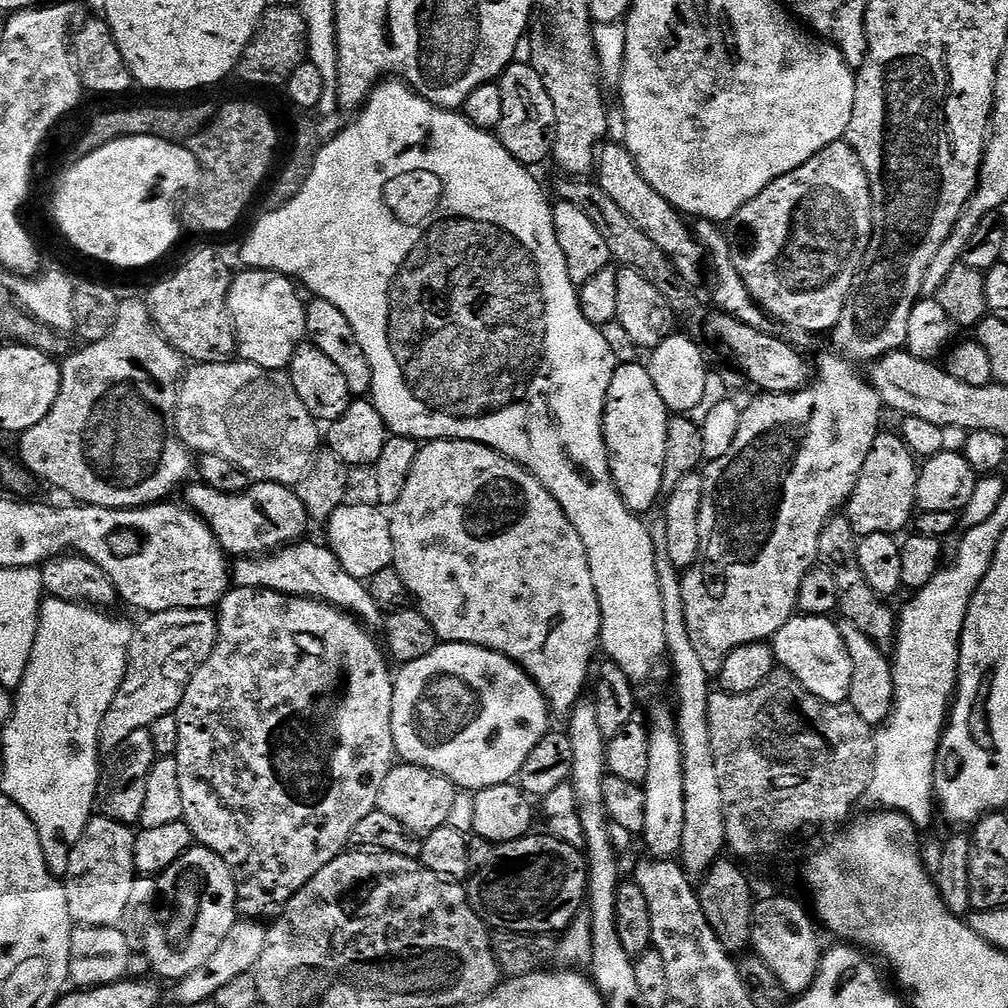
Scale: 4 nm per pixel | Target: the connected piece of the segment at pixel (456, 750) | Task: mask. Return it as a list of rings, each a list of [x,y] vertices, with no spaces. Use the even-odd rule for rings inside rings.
[[[447,642],[437,643],[426,658],[418,658],[418,662],[410,662],[403,665],[394,676],[392,685],[392,733],[394,734],[394,746],[396,756],[403,763],[422,766],[426,770],[434,770],[445,776],[450,783],[455,784],[457,789],[467,790],[473,794],[481,792],[486,786],[498,786],[499,784],[511,784],[519,777],[522,770],[522,762],[526,762],[530,750],[542,742],[542,738],[550,731],[548,716],[550,709],[548,699],[538,690],[538,686],[525,674],[510,657],[501,652],[495,652],[492,648],[483,648],[473,644],[449,644]]]

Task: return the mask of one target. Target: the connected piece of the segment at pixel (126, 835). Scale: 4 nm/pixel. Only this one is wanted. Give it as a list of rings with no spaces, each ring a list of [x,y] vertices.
[[[93,815],[82,838],[72,848],[70,866],[62,878],[66,902],[77,925],[107,928],[119,925],[122,914],[126,914],[126,902],[130,902],[130,890],[134,890],[138,878],[134,862],[135,841],[136,832],[129,825]]]

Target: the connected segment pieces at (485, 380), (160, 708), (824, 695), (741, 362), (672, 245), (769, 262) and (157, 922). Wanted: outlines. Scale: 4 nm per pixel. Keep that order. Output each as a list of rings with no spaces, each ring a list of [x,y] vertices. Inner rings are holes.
[[[388,78],[377,84],[368,96],[367,104],[359,109],[349,120],[352,121],[329,144],[327,141],[321,147],[318,158],[310,170],[310,178],[306,178],[306,186],[302,186],[300,193],[290,202],[286,202],[286,206],[282,206],[273,212],[264,212],[261,215],[261,220],[253,226],[252,233],[245,238],[244,245],[240,248],[240,260],[244,263],[241,265],[245,269],[260,268],[264,272],[280,272],[301,285],[304,283],[313,292],[311,294],[313,297],[338,306],[338,310],[342,310],[342,314],[346,314],[346,319],[350,322],[350,326],[354,326],[354,334],[358,334],[358,342],[362,342],[362,350],[366,350],[366,358],[370,362],[370,370],[372,371],[370,399],[375,404],[378,414],[382,414],[382,418],[386,422],[391,435],[409,436],[410,439],[417,442],[469,440],[475,444],[485,444],[487,448],[493,448],[494,451],[501,452],[503,456],[510,458],[515,464],[521,464],[527,472],[531,472],[536,477],[538,483],[562,506],[566,518],[570,518],[574,530],[578,530],[578,538],[582,538],[582,546],[586,546],[586,554],[590,562],[590,574],[594,578],[594,590],[598,590],[598,602],[600,603],[600,648],[603,655],[605,652],[608,655],[605,657],[611,663],[622,666],[624,673],[632,679],[633,685],[641,686],[640,684],[646,683],[647,680],[662,679],[664,670],[666,674],[666,657],[668,652],[666,633],[663,630],[662,597],[658,586],[658,572],[655,569],[655,548],[652,545],[649,525],[647,523],[643,524],[640,521],[643,519],[637,513],[631,512],[626,506],[626,502],[622,502],[622,498],[618,494],[616,483],[612,477],[612,471],[608,465],[608,448],[604,444],[604,403],[606,402],[606,394],[610,386],[612,371],[614,371],[618,363],[618,357],[612,353],[612,348],[608,345],[607,338],[600,333],[603,331],[597,325],[589,322],[582,314],[577,285],[572,283],[570,274],[566,270],[566,258],[562,254],[562,246],[558,246],[558,234],[554,230],[554,218],[552,217],[553,205],[551,203],[548,204],[543,190],[540,189],[539,182],[528,173],[531,171],[525,165],[519,164],[506,150],[506,146],[502,146],[499,135],[482,131],[478,126],[471,124],[459,111],[434,106],[426,98],[416,95],[416,91],[408,87],[403,80]]]
[[[183,608],[182,610],[166,610],[145,615],[139,625],[135,625],[132,641],[128,647],[128,669],[124,675],[118,694],[114,694],[114,702],[110,702],[110,710],[106,710],[106,718],[102,718],[100,727],[100,751],[107,754],[113,752],[134,730],[150,727],[158,718],[171,716],[182,702],[182,694],[186,694],[186,686],[190,678],[210,658],[216,645],[218,626],[215,611],[206,608]]]
[[[793,614],[772,637],[770,643],[776,655],[777,665],[783,671],[789,672],[796,681],[814,698],[822,698],[822,702],[843,704],[850,694],[850,682],[853,677],[853,667],[850,655],[846,650],[840,633],[840,625],[836,620],[825,616],[808,616]]]
[[[715,314],[708,320],[708,332],[736,359],[738,367],[752,384],[760,387],[764,394],[796,392],[810,380],[810,364],[807,364],[790,345],[776,336],[764,332],[763,327],[748,326],[746,322],[735,320],[732,316]]]
[[[605,142],[600,145],[596,154],[594,176],[602,190],[610,194],[610,198],[614,198],[614,203],[626,210],[626,218],[630,218],[634,226],[638,226],[638,230],[642,230],[642,234],[646,234],[646,238],[650,238],[650,242],[658,246],[658,250],[670,257],[678,274],[682,274],[684,280],[696,282],[700,276],[700,267],[705,267],[706,264],[699,239],[694,232],[692,236],[688,229],[689,221],[677,212],[675,206],[666,202],[666,198],[662,198],[662,194],[658,194],[658,190],[654,190],[654,186],[650,186],[646,178],[642,178],[642,174],[636,169],[634,158],[623,143]]]
[[[837,142],[826,146],[814,158],[810,158],[802,166],[798,166],[790,174],[770,182],[762,194],[758,194],[738,214],[734,214],[726,224],[726,235],[730,246],[730,258],[734,270],[746,282],[746,290],[756,299],[757,304],[764,309],[769,317],[772,316],[780,324],[788,328],[797,328],[800,332],[824,332],[831,333],[836,324],[842,318],[842,310],[846,306],[848,296],[852,292],[852,286],[856,283],[857,275],[864,263],[864,255],[868,249],[868,243],[872,237],[872,195],[870,194],[870,182],[866,178],[866,170],[858,158],[858,154],[846,142]]]
[[[193,846],[160,873],[158,900],[160,905],[148,925],[143,955],[148,956],[157,977],[165,976],[169,982],[175,982],[202,966],[230,934],[238,919],[236,883],[218,854]]]

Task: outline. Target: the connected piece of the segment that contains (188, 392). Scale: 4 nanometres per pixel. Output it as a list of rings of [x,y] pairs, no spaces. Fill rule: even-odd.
[[[239,358],[217,364],[196,364],[193,369],[179,381],[176,394],[174,427],[187,448],[196,454],[216,455],[256,482],[300,484],[321,451],[322,428],[310,410],[302,406],[302,398],[298,398],[287,371],[271,372]]]

